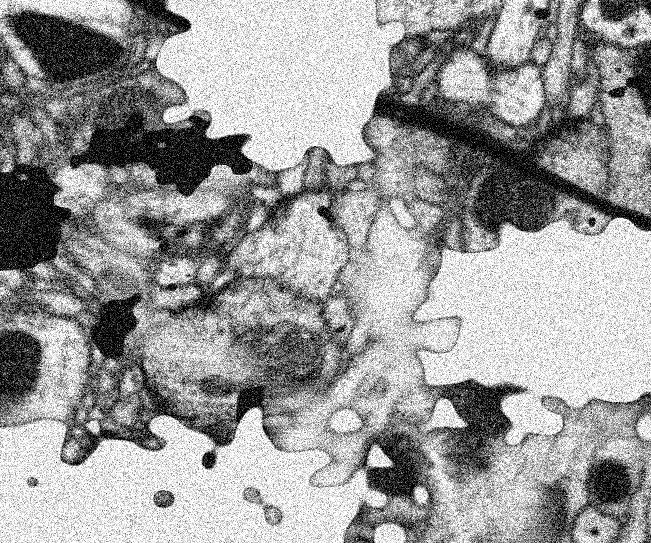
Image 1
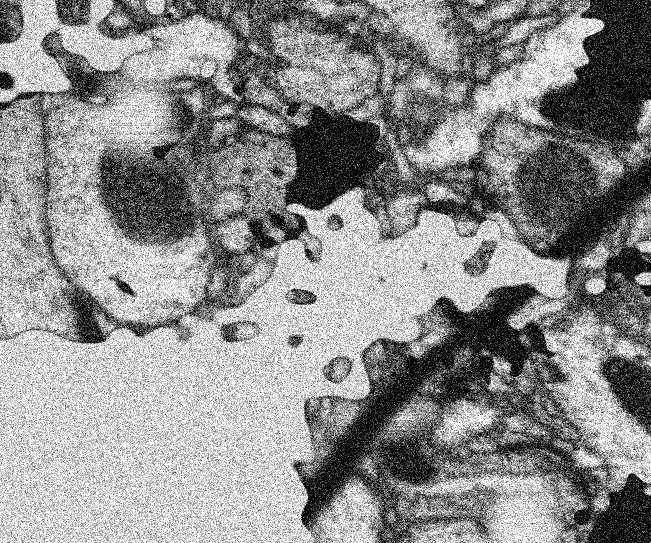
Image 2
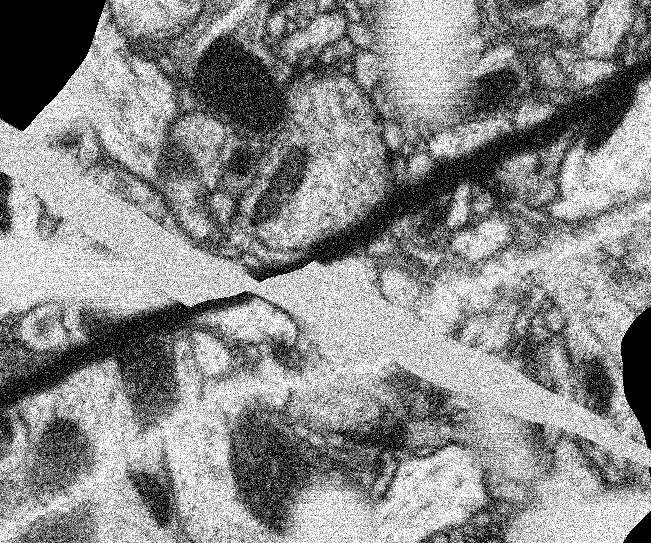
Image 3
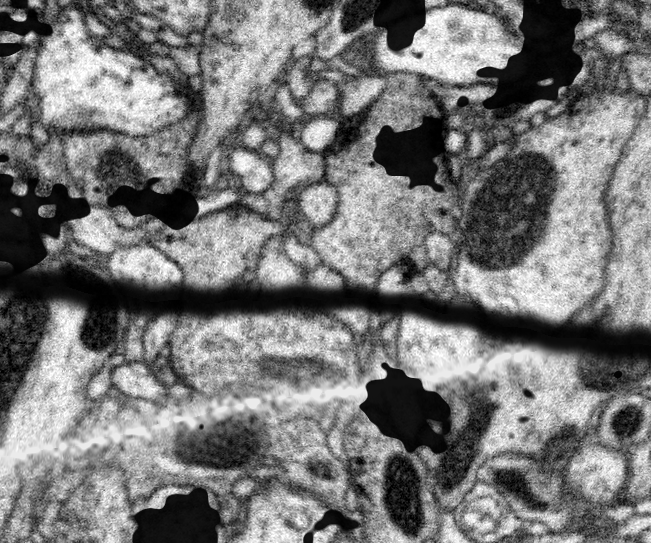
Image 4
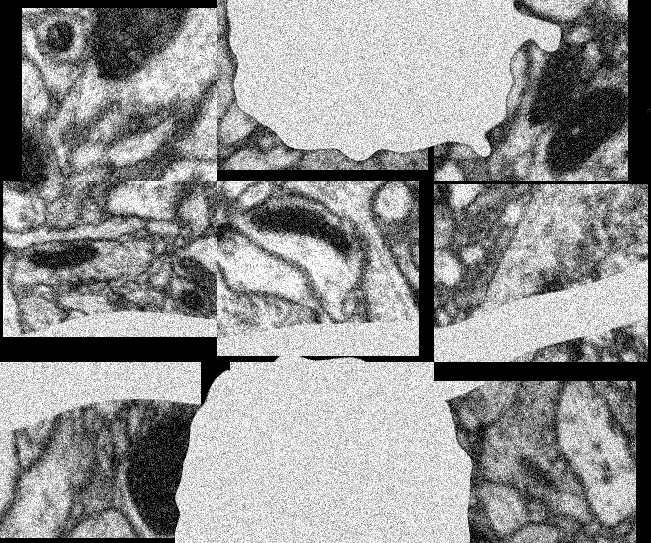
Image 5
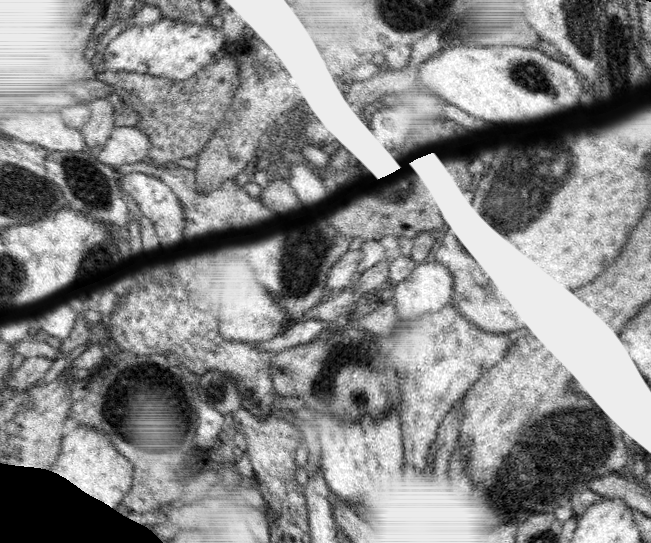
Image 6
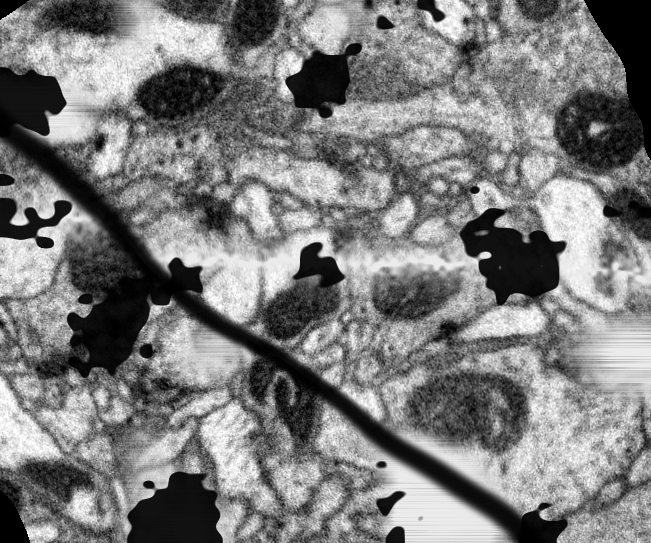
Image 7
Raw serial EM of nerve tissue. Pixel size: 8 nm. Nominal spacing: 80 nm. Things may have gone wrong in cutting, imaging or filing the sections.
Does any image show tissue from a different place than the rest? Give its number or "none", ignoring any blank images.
none

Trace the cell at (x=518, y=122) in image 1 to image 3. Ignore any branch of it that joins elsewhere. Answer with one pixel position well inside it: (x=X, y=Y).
(x=430, y=489)

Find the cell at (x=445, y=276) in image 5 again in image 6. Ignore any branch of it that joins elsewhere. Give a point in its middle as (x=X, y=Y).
(x=307, y=187)

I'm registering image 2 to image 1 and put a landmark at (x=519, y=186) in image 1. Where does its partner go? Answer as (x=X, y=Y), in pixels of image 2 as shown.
(x=144, y=185)

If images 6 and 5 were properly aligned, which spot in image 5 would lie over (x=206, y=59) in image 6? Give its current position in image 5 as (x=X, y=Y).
(x=569, y=393)

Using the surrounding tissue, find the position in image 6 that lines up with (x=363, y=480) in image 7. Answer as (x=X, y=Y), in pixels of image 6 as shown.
(x=474, y=395)

